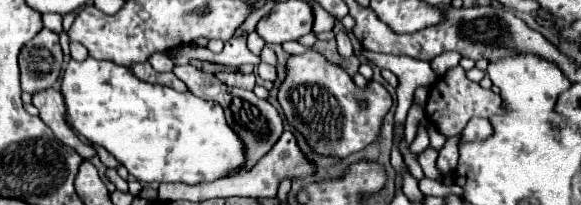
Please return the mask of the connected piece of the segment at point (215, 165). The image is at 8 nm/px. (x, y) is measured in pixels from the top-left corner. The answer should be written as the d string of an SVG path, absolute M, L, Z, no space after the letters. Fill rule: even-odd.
M86 57L84 61L70 59L62 75L60 91L64 95L68 127L86 137L90 143L104 147L140 183L168 181L196 185L204 181L214 181L218 177L234 175L236 169L244 163L242 141L228 127L222 107L198 99L192 93L178 93L164 85L144 83L132 73L130 67L122 67L110 61L98 61L94 57Z

